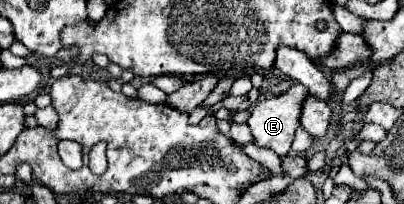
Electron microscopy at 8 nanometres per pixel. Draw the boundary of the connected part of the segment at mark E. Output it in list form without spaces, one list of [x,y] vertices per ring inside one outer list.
[[[292,84],[284,94],[280,96],[272,96],[266,100],[260,100],[258,104],[254,104],[250,118],[246,120],[246,124],[250,126],[254,144],[260,148],[272,148],[278,156],[286,156],[290,150],[290,144],[294,140],[294,130],[298,128],[298,118],[300,118],[300,106],[302,100],[308,96],[308,90],[302,84]]]

